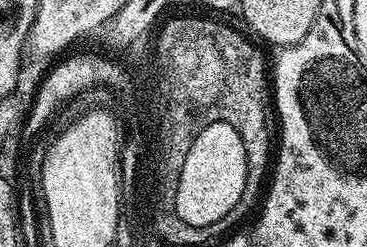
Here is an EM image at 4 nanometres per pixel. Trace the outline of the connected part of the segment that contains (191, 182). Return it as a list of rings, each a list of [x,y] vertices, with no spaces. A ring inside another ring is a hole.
[[[226,123],[209,124],[203,130],[203,139],[189,152],[187,171],[183,171],[179,187],[179,215],[191,223],[211,223],[219,215],[229,213],[245,189],[247,158],[242,139],[233,126]]]

